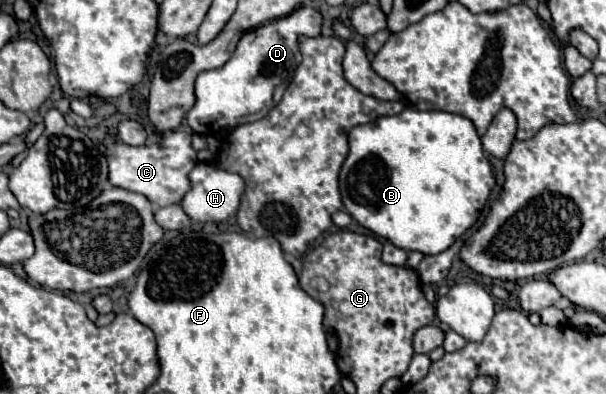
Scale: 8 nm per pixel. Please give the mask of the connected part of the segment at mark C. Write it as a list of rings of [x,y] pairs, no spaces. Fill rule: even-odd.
[[[183,131],[165,133],[159,143],[149,147],[147,145],[131,147],[107,137],[105,147],[107,147],[107,163],[109,163],[109,181],[115,187],[141,193],[157,207],[181,203],[185,193],[189,193],[191,189],[189,173],[197,165],[197,151],[191,147],[189,133]]]

